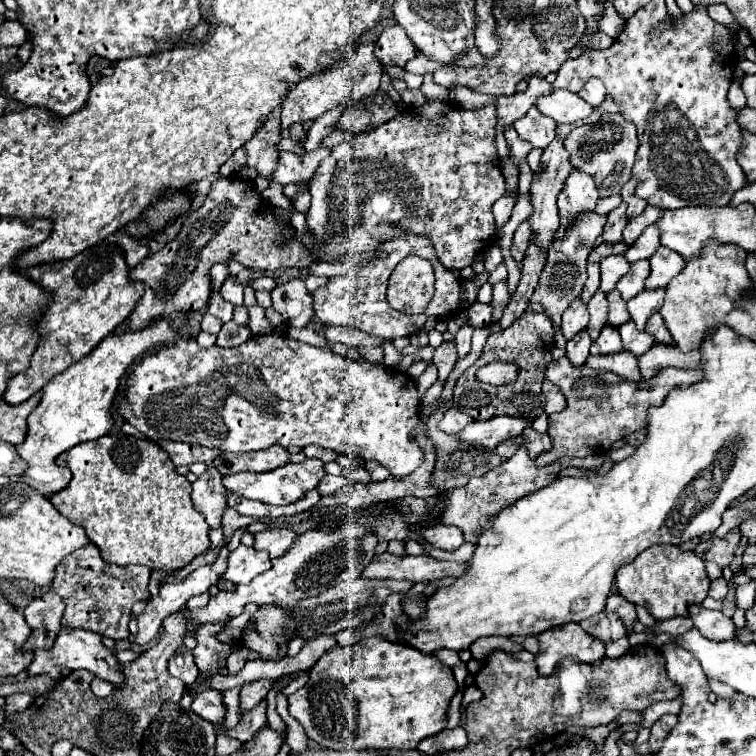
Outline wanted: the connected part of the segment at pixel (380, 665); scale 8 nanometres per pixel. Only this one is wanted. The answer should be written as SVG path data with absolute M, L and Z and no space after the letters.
M381 636L363 638L351 648L327 652L309 670L309 676L309 682L287 698L289 712L305 728L313 744L331 750L413 750L423 738L435 736L447 726L447 708L457 692L451 668L439 662L437 656L423 654L407 644L387 642Z

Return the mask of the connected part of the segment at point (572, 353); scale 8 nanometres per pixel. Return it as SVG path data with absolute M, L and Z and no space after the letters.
M585 330L579 336L575 336L573 340L569 340L567 342L567 358L571 360L571 364L575 364L575 366L585 364L587 356L589 356L589 346L591 346L591 338Z

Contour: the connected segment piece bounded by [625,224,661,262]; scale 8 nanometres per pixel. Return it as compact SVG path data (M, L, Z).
M655 224L647 226L643 230L643 234L637 238L635 244L629 246L629 250L625 252L625 258L629 262L637 262L637 260L645 260L645 258L651 258L651 254L661 246L659 242L659 228Z

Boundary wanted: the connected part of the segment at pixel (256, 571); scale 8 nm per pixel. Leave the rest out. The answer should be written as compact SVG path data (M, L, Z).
M239 544L239 548L235 548L229 554L229 568L223 574L223 578L231 580L233 584L247 584L269 568L271 568L271 558L267 552L257 552L249 546Z

